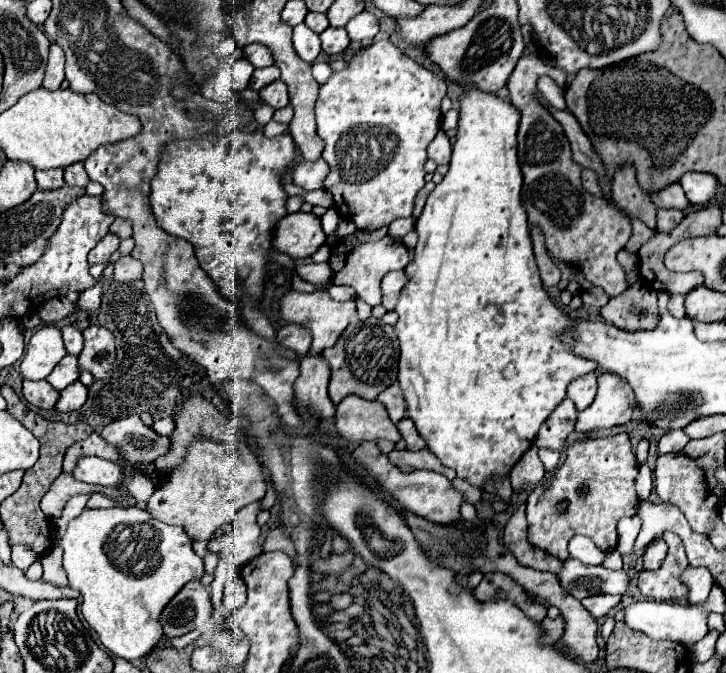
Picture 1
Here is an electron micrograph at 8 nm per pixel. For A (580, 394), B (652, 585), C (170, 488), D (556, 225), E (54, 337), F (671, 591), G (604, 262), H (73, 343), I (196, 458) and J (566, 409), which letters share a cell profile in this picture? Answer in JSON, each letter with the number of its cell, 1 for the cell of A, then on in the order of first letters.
{"A":1,"B":2,"C":3,"D":4,"E":5,"F":2,"G":4,"H":6,"I":3,"J":7}

